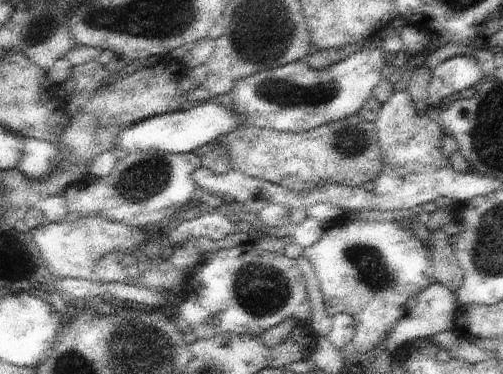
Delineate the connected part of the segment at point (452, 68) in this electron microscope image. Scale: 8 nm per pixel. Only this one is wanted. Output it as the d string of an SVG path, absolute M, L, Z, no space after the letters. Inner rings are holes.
M458 55L440 63L432 70L428 104L442 109L454 97L470 94L485 76L481 64L471 55Z

